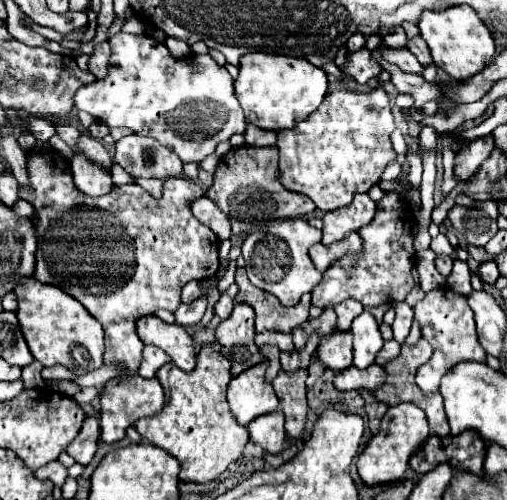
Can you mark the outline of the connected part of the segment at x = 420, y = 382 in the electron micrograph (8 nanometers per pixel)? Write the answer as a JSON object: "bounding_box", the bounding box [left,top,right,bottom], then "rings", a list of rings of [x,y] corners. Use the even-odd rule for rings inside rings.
{"bounding_box":[414,287,486,393],"rings":[[[448,287],[434,289],[434,291],[426,293],[426,297],[420,303],[416,303],[414,313],[422,327],[422,337],[434,347],[432,359],[426,365],[422,365],[416,373],[416,385],[422,389],[422,393],[436,393],[440,387],[440,379],[456,363],[460,363],[460,361],[484,363],[486,361],[484,347],[478,341],[474,313],[468,307],[468,301],[464,295],[458,295]]]}

